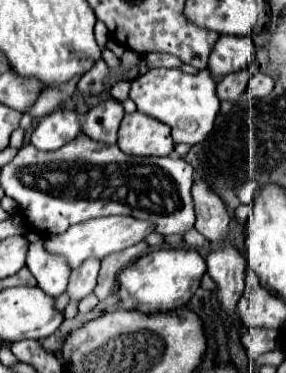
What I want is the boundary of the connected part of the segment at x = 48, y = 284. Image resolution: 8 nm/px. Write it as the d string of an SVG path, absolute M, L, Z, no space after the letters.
M27 233L25 239L27 239L27 267L37 279L37 285L45 293L59 297L67 287L67 277L71 273L69 263L65 261L65 257L49 253L45 245L41 245L43 241L41 235Z

